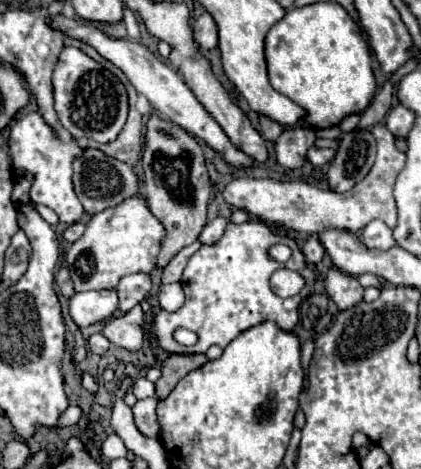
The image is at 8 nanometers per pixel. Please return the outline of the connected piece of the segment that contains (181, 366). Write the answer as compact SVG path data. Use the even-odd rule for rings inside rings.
M171 354L161 366L163 372L161 378L155 382L157 396L163 400L185 374L201 368L205 362L207 362L205 354Z

